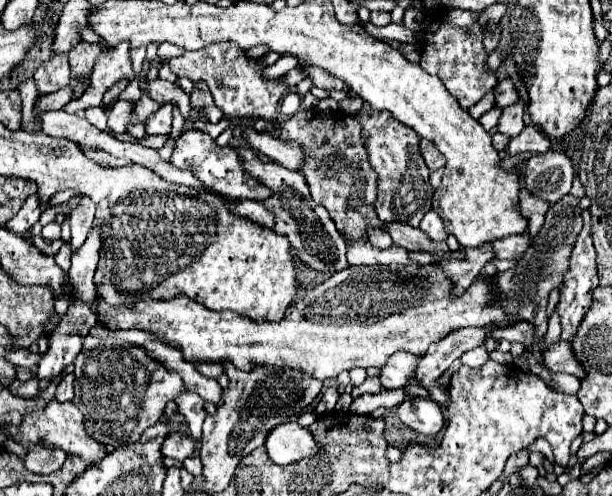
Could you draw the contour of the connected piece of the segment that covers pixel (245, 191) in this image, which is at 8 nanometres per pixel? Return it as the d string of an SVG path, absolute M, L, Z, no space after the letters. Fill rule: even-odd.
M202 131L182 133L182 137L176 141L176 149L172 153L172 165L180 167L180 169L192 169L204 185L228 195L230 199L264 201L264 199L268 199L268 195L272 195L264 185L256 183L256 179L248 179L248 175L244 175L240 155L234 147L220 147L220 145L216 145L216 141L210 135L206 135Z

